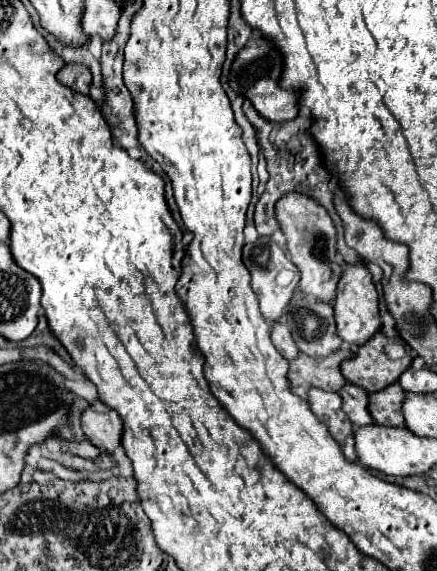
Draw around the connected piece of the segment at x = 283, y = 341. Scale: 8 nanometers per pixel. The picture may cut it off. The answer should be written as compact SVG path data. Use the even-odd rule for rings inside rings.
M274 322L274 324L272 324L272 342L274 342L276 350L278 350L288 362L294 360L294 358L300 354L298 346L294 344L294 340L292 340L292 336L290 336L290 330L288 330L282 322Z

